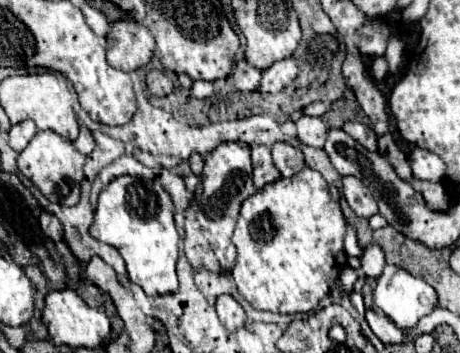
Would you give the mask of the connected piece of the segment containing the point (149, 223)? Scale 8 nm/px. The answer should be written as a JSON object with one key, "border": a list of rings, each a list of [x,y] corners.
{"border":[[[122,175],[112,179],[110,185],[102,189],[90,235],[120,251],[132,283],[140,285],[146,295],[164,295],[178,289],[176,261],[180,237],[172,215],[172,199],[160,183]]]}

